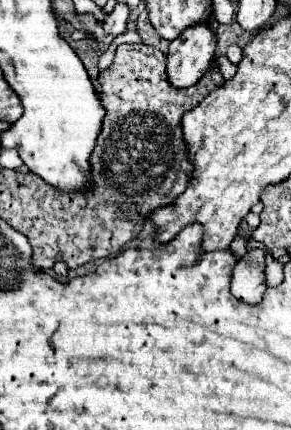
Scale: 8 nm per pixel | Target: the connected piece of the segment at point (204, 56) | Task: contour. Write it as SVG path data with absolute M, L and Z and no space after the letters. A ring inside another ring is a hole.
M208 24L192 26L184 30L174 42L170 42L170 52L166 56L168 82L178 88L194 86L210 68L216 48L216 34Z

